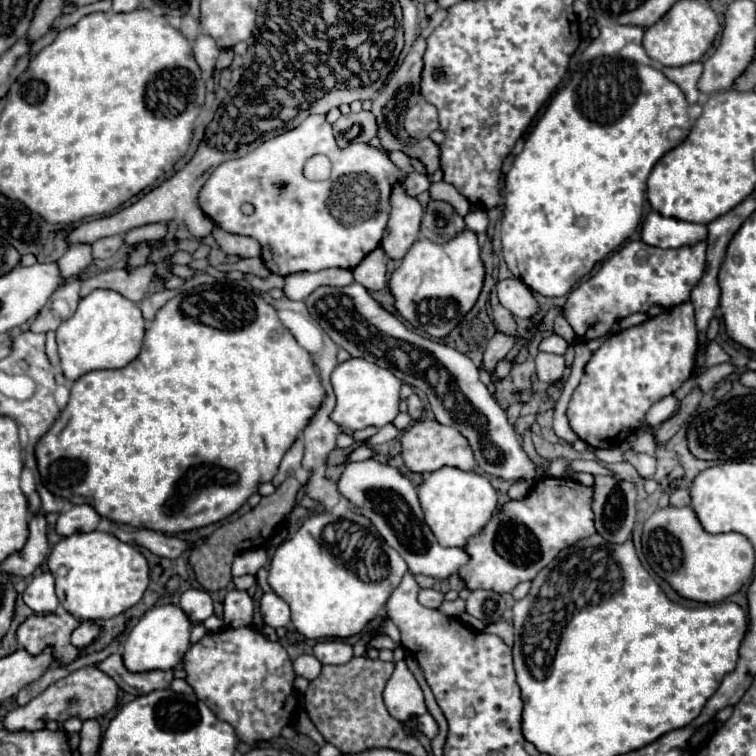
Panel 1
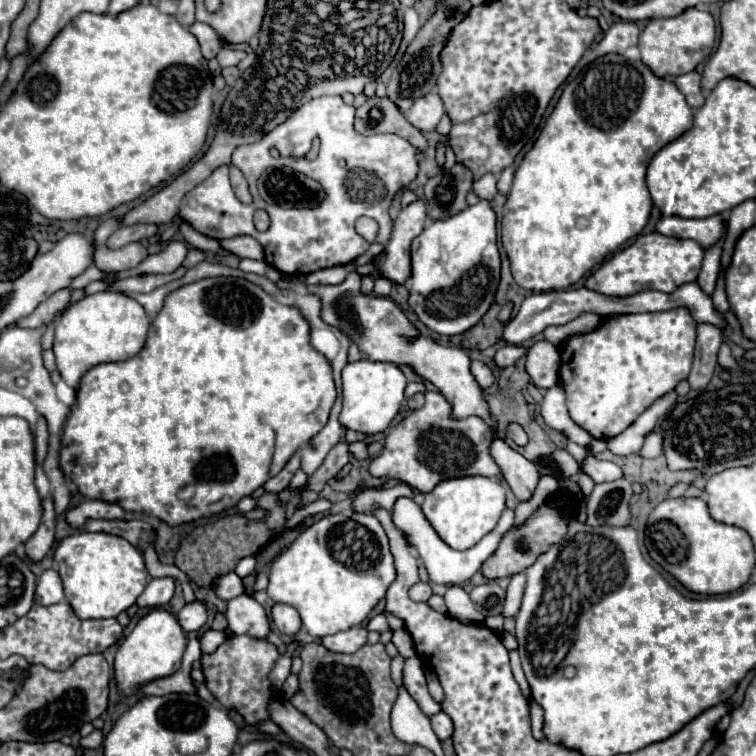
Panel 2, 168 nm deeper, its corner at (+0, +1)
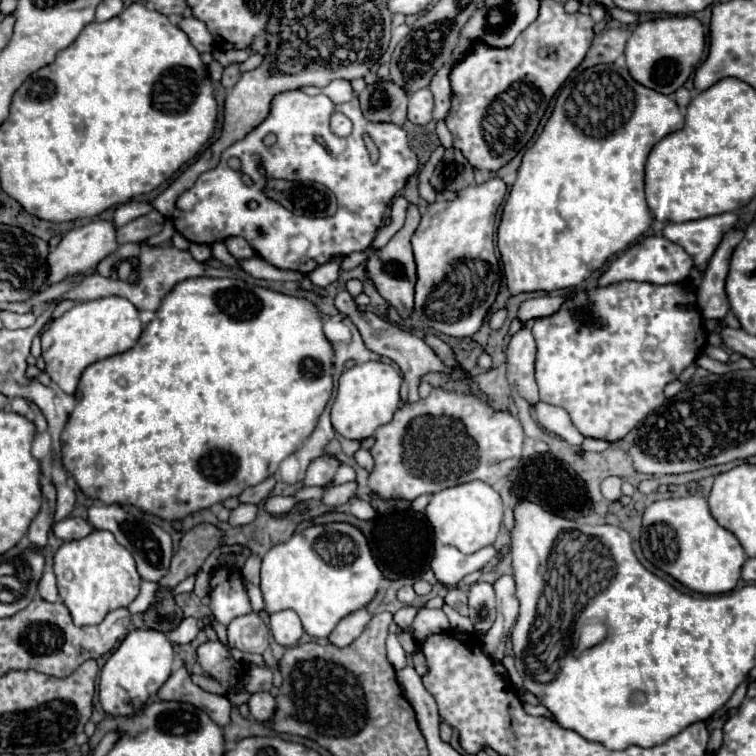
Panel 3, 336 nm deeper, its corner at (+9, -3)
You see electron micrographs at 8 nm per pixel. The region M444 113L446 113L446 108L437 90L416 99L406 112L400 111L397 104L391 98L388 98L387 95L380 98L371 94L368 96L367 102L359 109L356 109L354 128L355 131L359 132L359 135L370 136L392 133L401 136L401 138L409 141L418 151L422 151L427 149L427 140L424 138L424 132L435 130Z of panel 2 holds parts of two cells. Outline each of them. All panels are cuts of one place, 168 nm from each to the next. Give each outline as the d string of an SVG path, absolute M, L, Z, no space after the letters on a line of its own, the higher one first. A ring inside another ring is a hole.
M436 90L416 99L405 113L410 124L424 133L436 129L437 124L446 113L446 108L443 99L439 97Z
M369 95L367 102L356 109L354 128L365 136L392 133L409 141L418 151L427 149L424 133L410 124L406 113L387 95L382 98Z

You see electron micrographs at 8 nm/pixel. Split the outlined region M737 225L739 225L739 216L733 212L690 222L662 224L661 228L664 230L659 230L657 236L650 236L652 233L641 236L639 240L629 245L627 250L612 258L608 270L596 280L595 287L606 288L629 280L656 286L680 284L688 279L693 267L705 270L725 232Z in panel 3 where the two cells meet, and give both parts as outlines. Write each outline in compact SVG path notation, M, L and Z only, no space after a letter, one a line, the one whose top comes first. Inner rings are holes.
M727 212L682 223L662 224L659 234L678 244L691 256L695 267L705 270L725 232L739 225L737 213Z
M648 233L641 236L635 243L629 245L627 250L612 258L608 270L600 275L595 283L595 287L606 288L612 284L634 280L656 286L668 284L680 284L688 279L690 271L695 267L691 261L691 256L678 244L670 242L664 235L656 233L657 236L650 236Z

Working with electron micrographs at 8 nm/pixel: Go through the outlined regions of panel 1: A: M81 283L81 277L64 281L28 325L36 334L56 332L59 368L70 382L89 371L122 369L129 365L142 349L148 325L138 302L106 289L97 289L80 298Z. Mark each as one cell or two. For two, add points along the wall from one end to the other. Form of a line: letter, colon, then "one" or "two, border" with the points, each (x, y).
A: two, border (80, 298), (74, 312), (56, 331)

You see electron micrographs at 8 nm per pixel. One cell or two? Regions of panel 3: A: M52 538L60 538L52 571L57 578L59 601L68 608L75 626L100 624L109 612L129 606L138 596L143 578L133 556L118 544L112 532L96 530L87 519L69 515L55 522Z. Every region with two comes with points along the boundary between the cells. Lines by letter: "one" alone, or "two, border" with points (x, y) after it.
A: two, border (95, 529), (80, 539), (63, 540), (60, 542)

